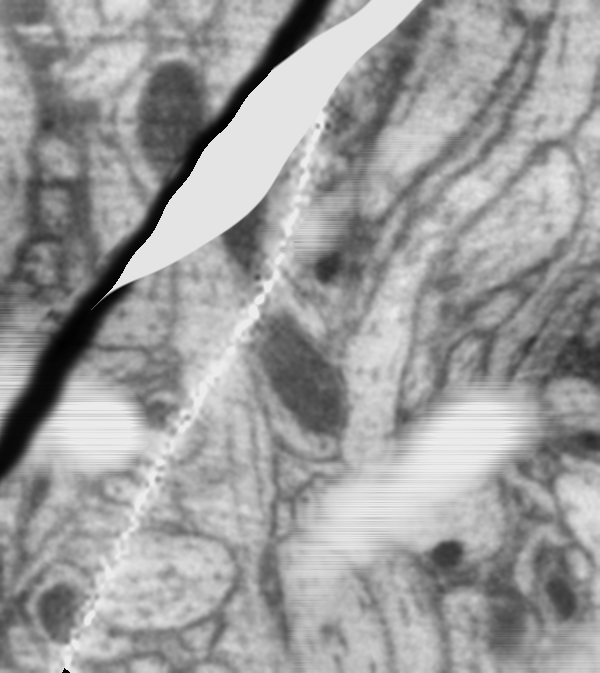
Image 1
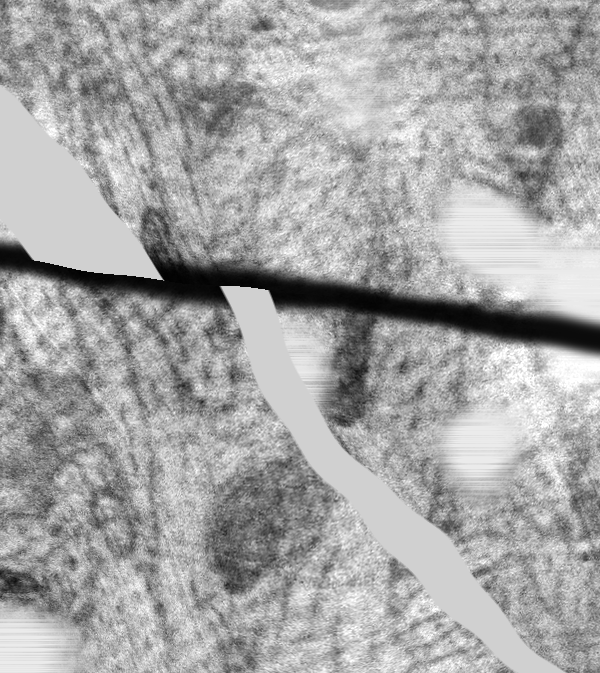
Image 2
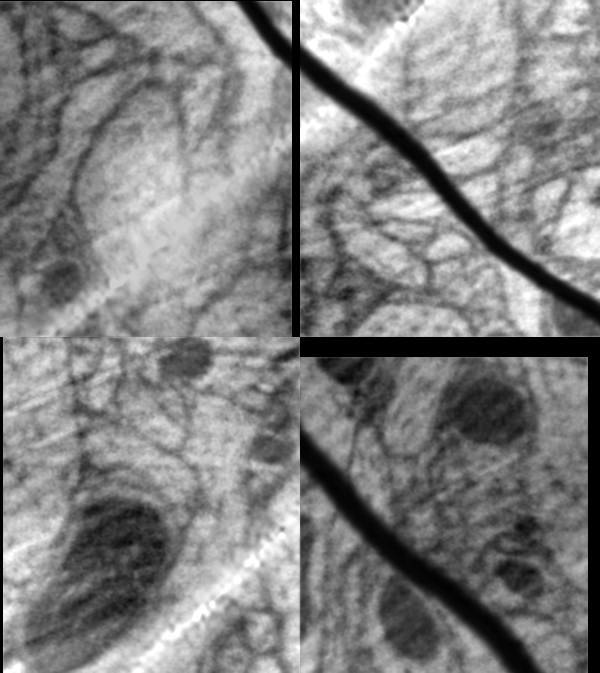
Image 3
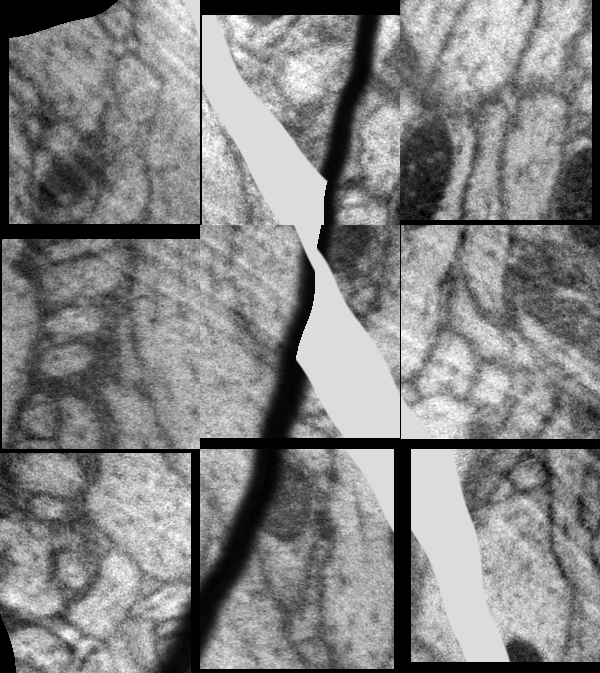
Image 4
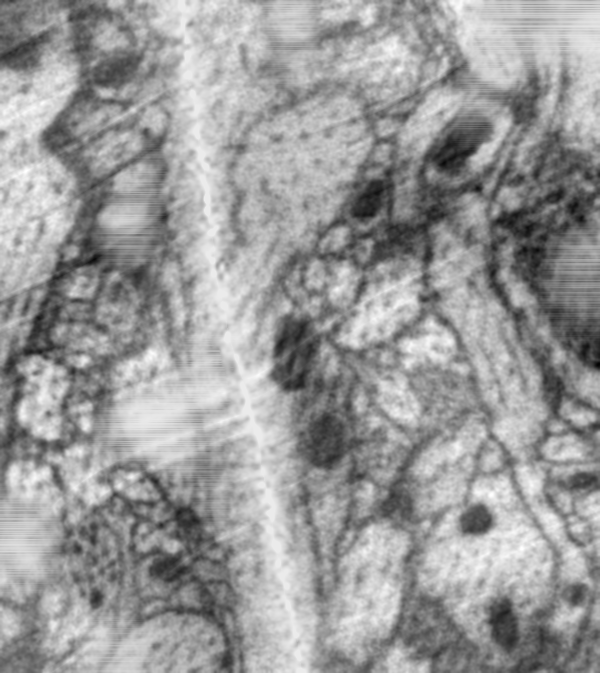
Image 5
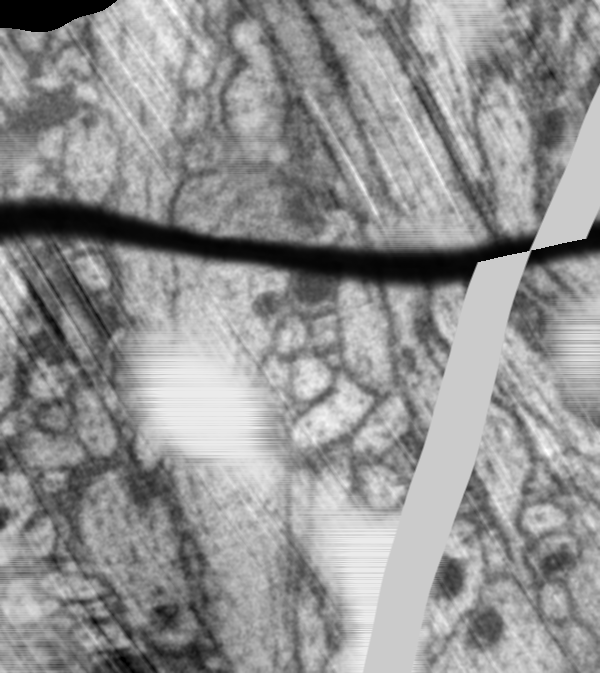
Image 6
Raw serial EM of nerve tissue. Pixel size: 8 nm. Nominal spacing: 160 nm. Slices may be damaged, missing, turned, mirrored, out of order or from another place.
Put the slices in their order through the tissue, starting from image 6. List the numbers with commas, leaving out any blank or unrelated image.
6, 5, 4, 2, 1, 3

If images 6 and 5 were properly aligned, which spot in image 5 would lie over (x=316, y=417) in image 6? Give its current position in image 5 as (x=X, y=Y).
(x=346, y=348)

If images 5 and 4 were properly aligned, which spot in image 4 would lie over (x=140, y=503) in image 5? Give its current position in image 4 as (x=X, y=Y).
(x=148, y=632)

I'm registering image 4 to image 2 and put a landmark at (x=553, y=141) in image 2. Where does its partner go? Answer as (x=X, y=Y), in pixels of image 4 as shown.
(x=39, y=197)

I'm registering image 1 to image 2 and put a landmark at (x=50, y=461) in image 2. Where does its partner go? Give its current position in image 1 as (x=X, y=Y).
(x=531, y=316)

